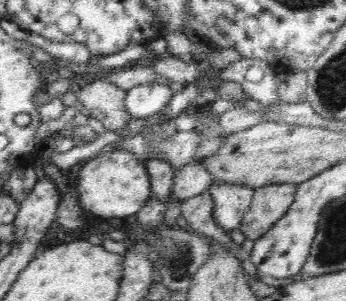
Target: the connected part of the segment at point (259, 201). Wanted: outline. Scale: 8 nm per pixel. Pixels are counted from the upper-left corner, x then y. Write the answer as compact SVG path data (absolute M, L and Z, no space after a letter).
M268 184L254 189L251 206L243 216L240 229L254 242L267 232L294 201L298 184Z

